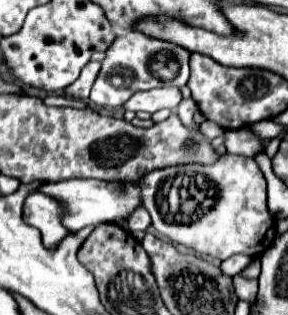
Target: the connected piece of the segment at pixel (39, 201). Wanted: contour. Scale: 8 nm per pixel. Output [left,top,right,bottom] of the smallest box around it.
[22,193,67,249]

